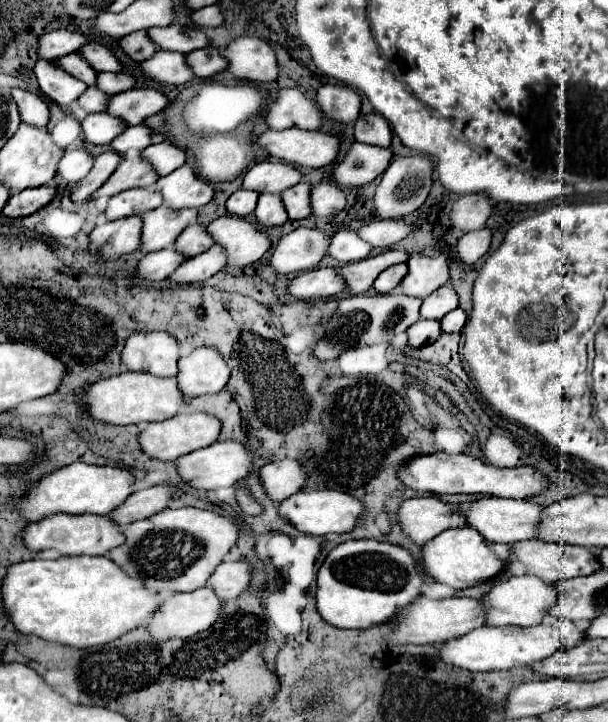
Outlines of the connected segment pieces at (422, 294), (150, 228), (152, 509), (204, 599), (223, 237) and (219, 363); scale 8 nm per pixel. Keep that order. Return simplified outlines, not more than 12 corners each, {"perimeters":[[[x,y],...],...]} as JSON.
{"perimeters":[[[411,255],[397,293],[425,299],[449,283],[447,257]],[[167,205],[143,215],[139,251],[171,247],[197,209]],[[169,487],[129,495],[109,519],[127,525],[147,519],[171,501]],[[211,587],[175,593],[147,623],[157,643],[211,627],[221,601]],[[241,217],[205,229],[233,267],[259,261],[269,237]],[[215,349],[181,357],[175,379],[187,399],[219,393],[229,367]]]}

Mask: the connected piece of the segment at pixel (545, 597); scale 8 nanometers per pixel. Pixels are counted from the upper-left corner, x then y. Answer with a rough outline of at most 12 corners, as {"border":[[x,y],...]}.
{"border":[[509,577],[479,599],[485,625],[531,627],[555,603],[555,587]]}

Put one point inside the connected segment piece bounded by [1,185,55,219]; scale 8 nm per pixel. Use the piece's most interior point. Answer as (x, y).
(22, 204)

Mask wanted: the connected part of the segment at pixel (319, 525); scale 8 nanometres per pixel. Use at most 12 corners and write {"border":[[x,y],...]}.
{"border":[[299,491],[277,513],[297,531],[349,533],[363,513],[353,495]]}

